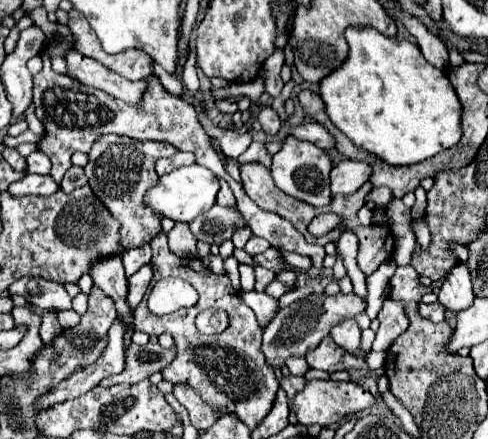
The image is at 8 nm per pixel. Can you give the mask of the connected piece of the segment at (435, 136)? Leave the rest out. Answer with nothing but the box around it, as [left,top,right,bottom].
[320,26,462,166]

